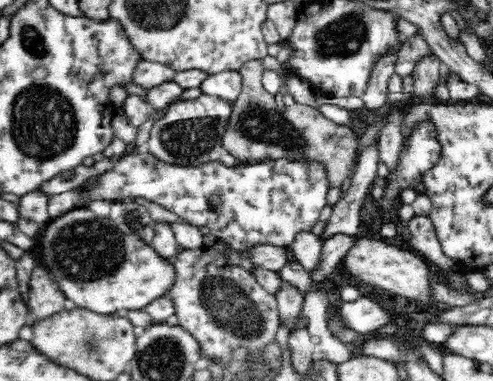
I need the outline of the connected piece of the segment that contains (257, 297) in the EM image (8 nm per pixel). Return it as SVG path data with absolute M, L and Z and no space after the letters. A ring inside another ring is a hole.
M214 246L183 250L172 260L173 285L167 295L182 325L201 346L203 364L216 360L227 365L233 347L246 347L250 353L271 343L280 325L276 297L257 283L251 272L226 261Z

